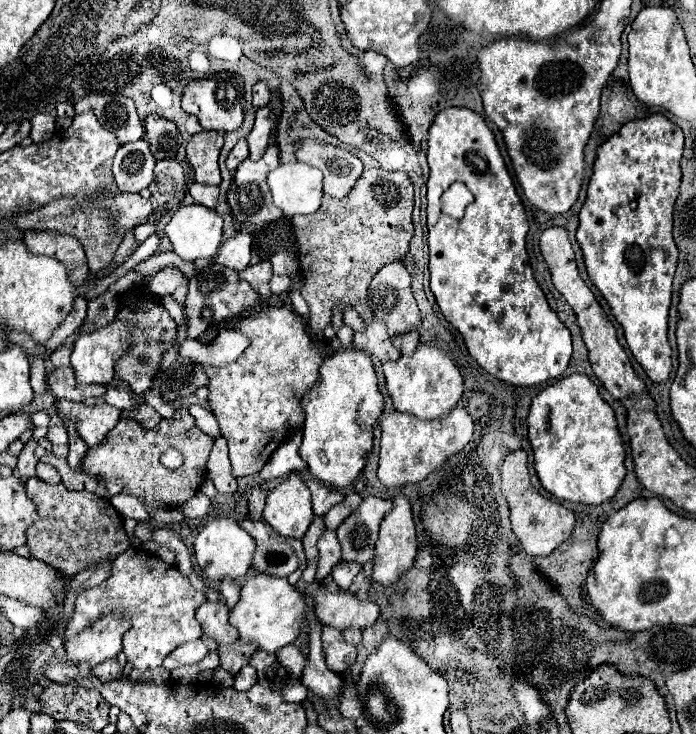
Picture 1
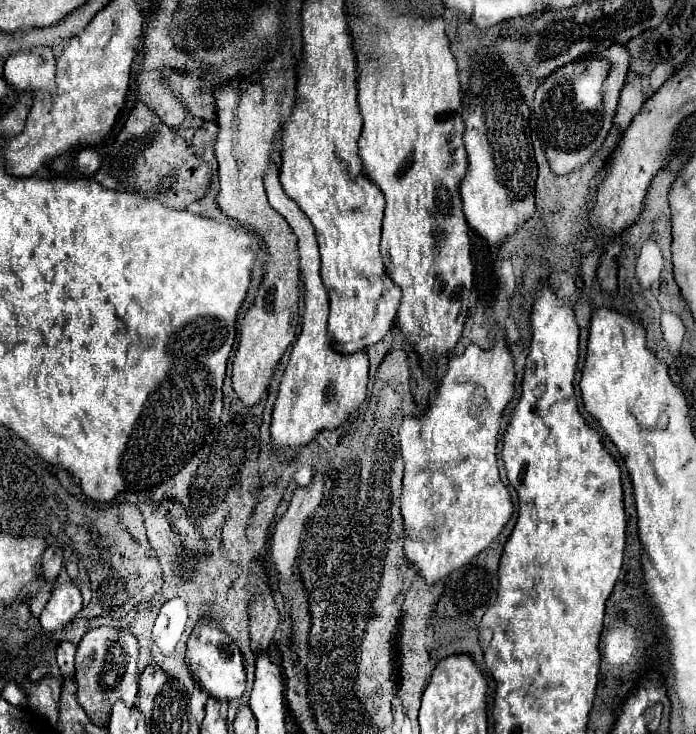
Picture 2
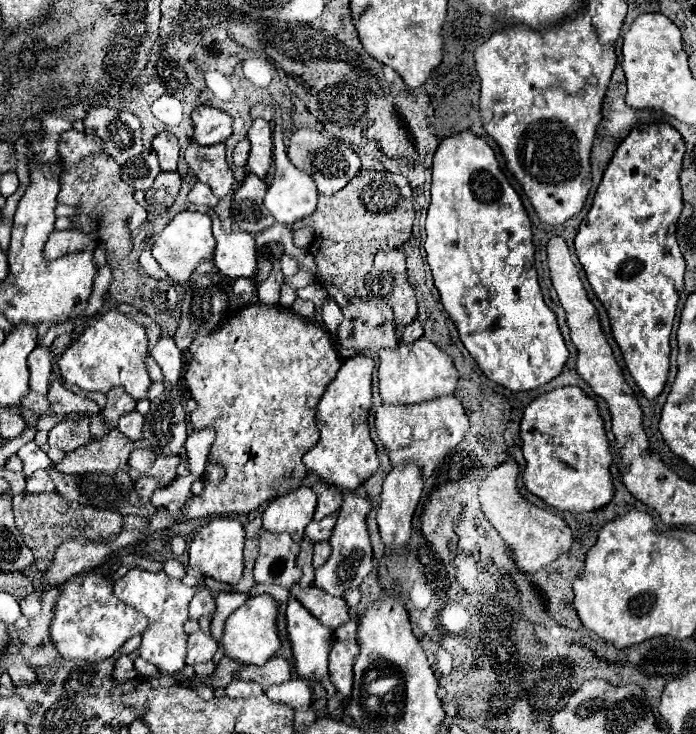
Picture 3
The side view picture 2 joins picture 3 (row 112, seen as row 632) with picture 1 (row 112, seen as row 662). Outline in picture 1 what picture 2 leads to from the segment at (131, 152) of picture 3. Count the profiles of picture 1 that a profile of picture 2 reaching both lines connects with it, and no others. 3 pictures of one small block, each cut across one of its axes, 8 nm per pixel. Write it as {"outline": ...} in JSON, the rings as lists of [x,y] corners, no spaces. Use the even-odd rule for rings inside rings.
{"outline":[[[90,94],[84,96],[74,104],[76,114],[92,112],[104,128],[116,132],[120,144],[140,140],[144,136],[142,120],[136,114],[136,106],[126,96],[104,96],[104,94]]]}

